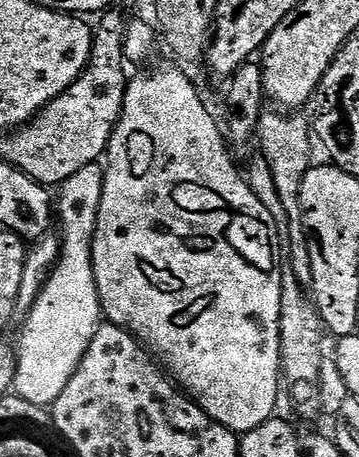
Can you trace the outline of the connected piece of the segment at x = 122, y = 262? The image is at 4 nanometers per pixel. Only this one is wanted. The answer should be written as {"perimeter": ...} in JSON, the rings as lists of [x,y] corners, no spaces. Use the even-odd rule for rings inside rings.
{"perimeter":[[[158,66],[150,75],[131,77],[126,84],[126,95],[118,123],[104,155],[102,195],[92,242],[92,264],[105,321],[127,330],[155,355],[163,354],[167,362],[165,365],[172,371],[173,381],[197,401],[209,418],[224,424],[224,428],[241,436],[275,417],[277,411],[274,409],[278,406],[278,386],[280,390],[280,383],[283,381],[280,344],[283,267],[278,266],[280,223],[272,216],[272,212],[268,212],[268,208],[264,208],[264,204],[260,204],[256,192],[252,192],[246,182],[243,171],[240,172],[234,167],[226,146],[228,147],[228,142],[219,119],[217,122],[206,111],[193,80],[184,71],[177,70],[174,66]]]}

